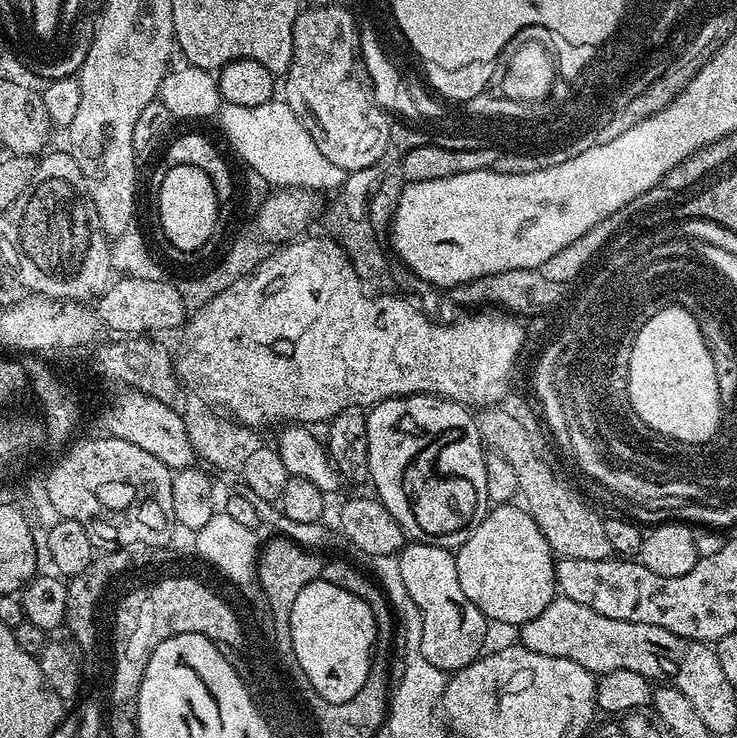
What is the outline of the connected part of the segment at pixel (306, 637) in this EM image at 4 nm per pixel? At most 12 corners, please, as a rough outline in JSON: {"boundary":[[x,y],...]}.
{"boundary":[[322,579],[290,610],[294,654],[327,702],[362,690],[370,606]]}

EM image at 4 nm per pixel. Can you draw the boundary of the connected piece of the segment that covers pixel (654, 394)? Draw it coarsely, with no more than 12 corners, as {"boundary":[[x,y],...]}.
{"boundary":[[684,312],[638,330],[629,400],[703,445],[720,428],[712,360]]}

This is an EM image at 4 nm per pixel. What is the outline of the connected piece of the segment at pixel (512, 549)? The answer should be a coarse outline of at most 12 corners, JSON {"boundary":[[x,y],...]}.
{"boundary":[[495,505],[455,558],[489,621],[523,626],[557,599],[531,514]]}

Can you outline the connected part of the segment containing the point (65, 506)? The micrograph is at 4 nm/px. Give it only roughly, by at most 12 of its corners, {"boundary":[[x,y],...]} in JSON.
{"boundary":[[73,439],[42,480],[93,541],[171,545],[173,469]]}

